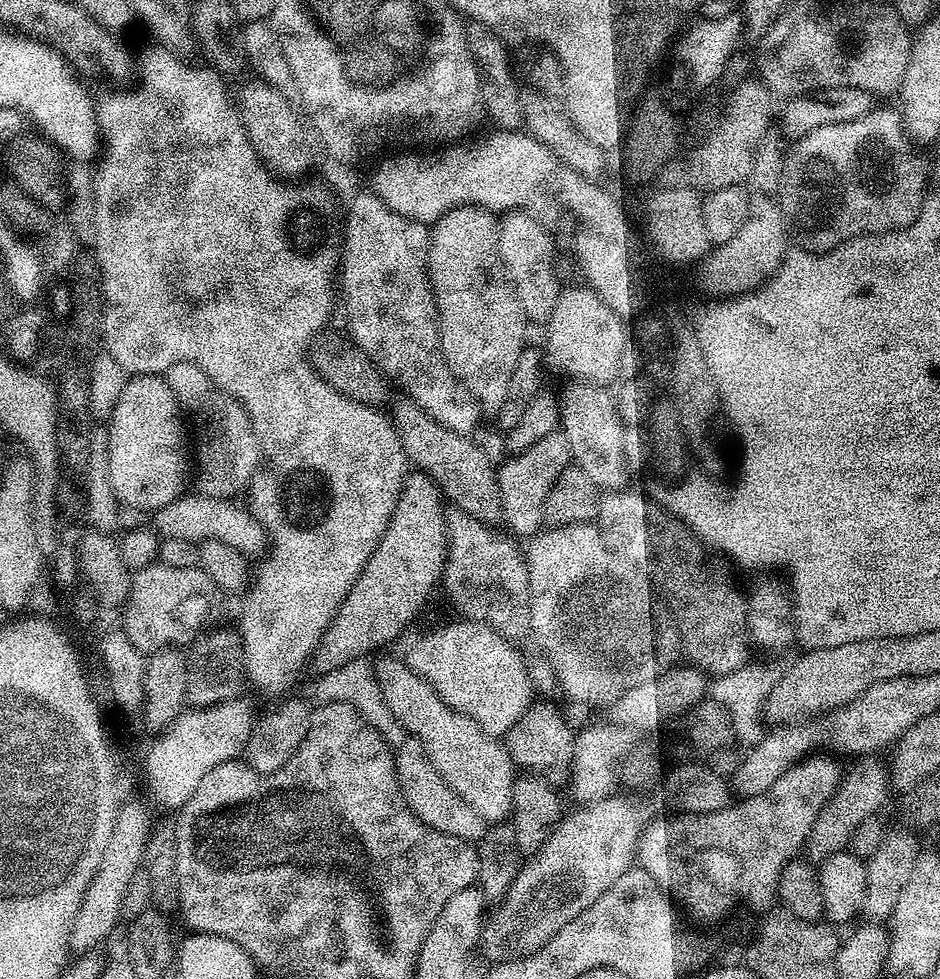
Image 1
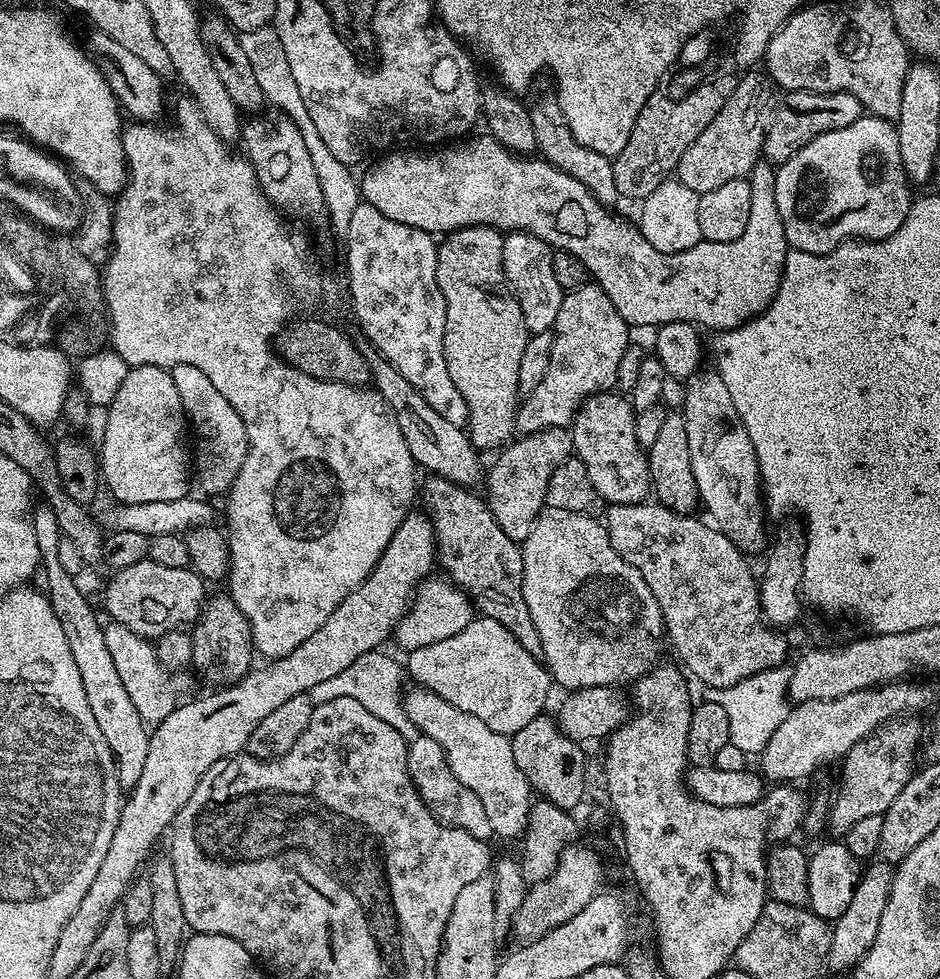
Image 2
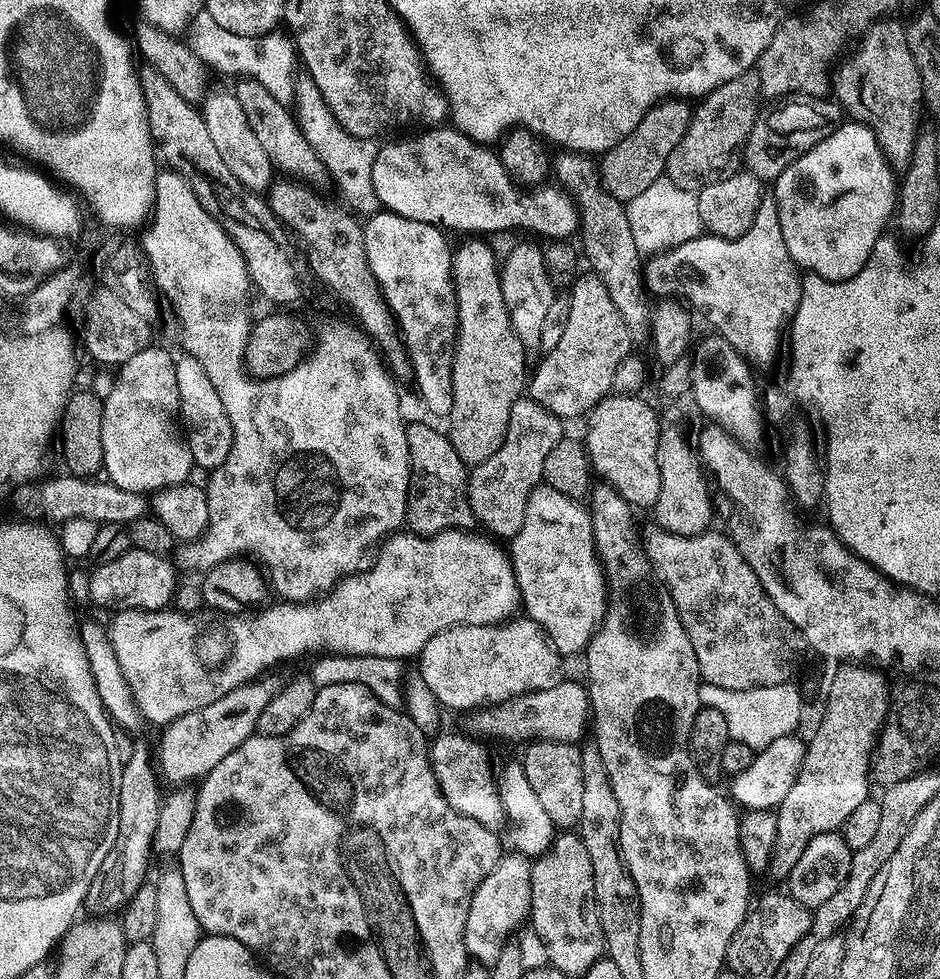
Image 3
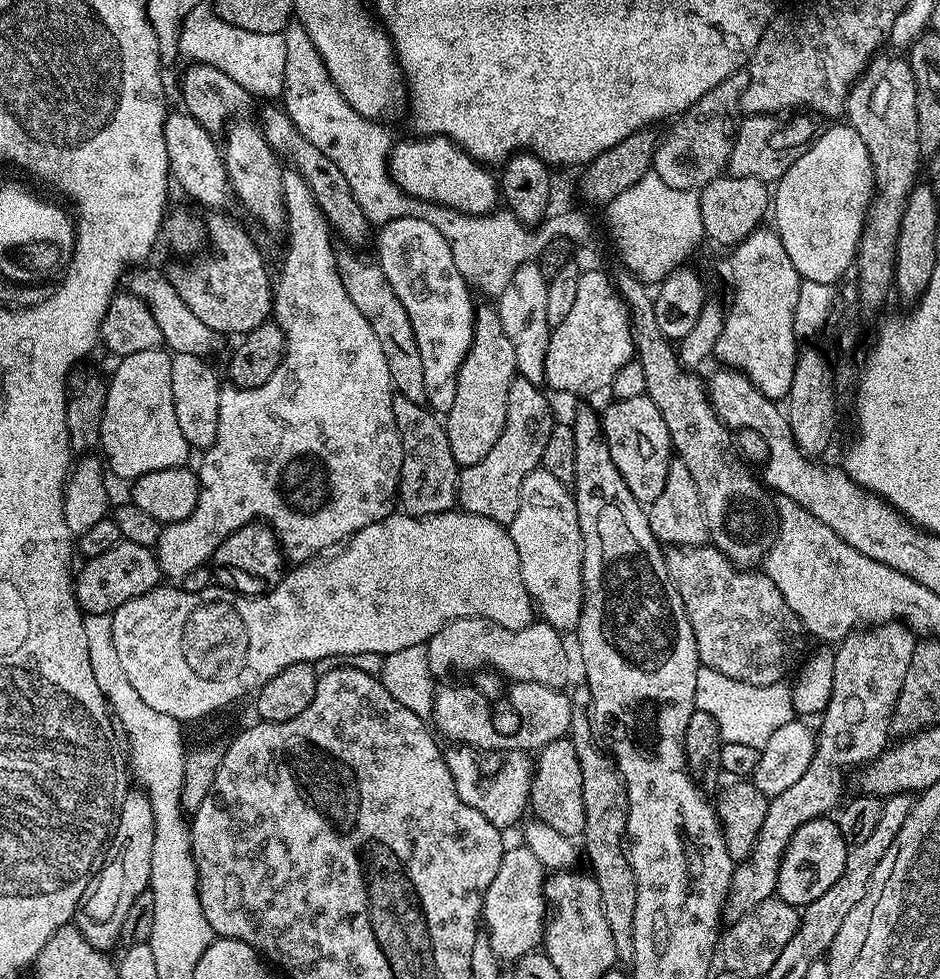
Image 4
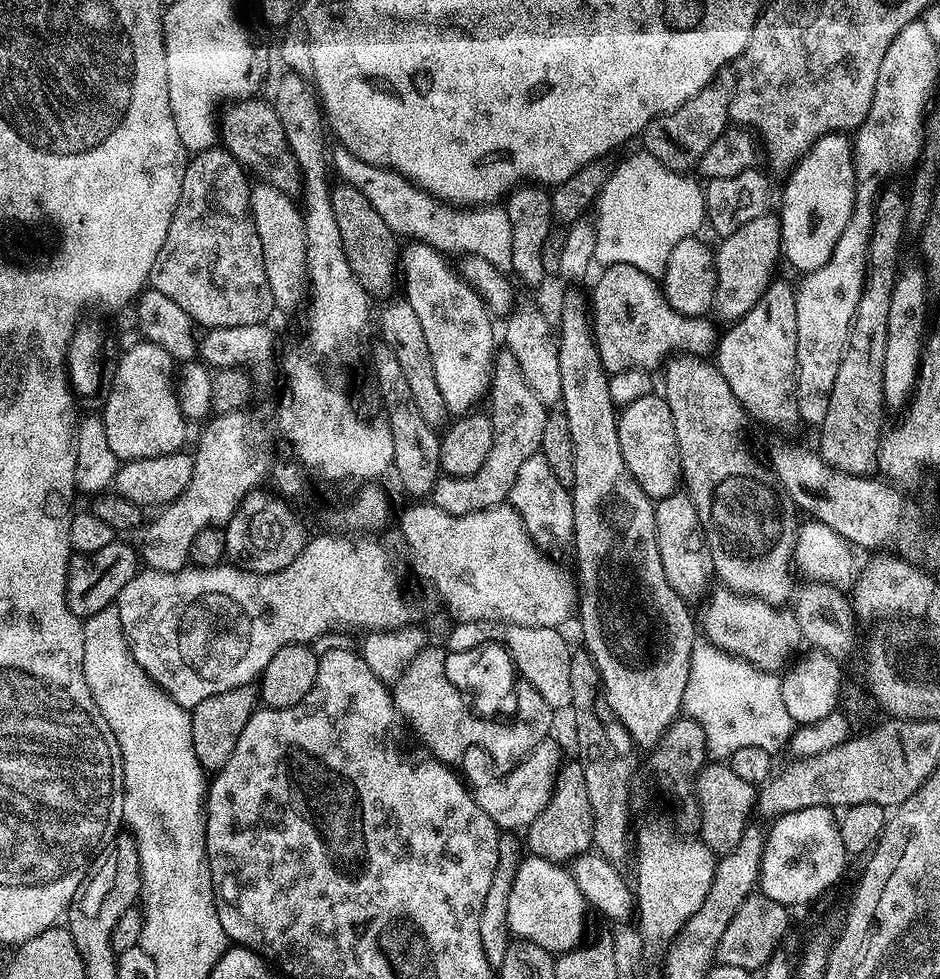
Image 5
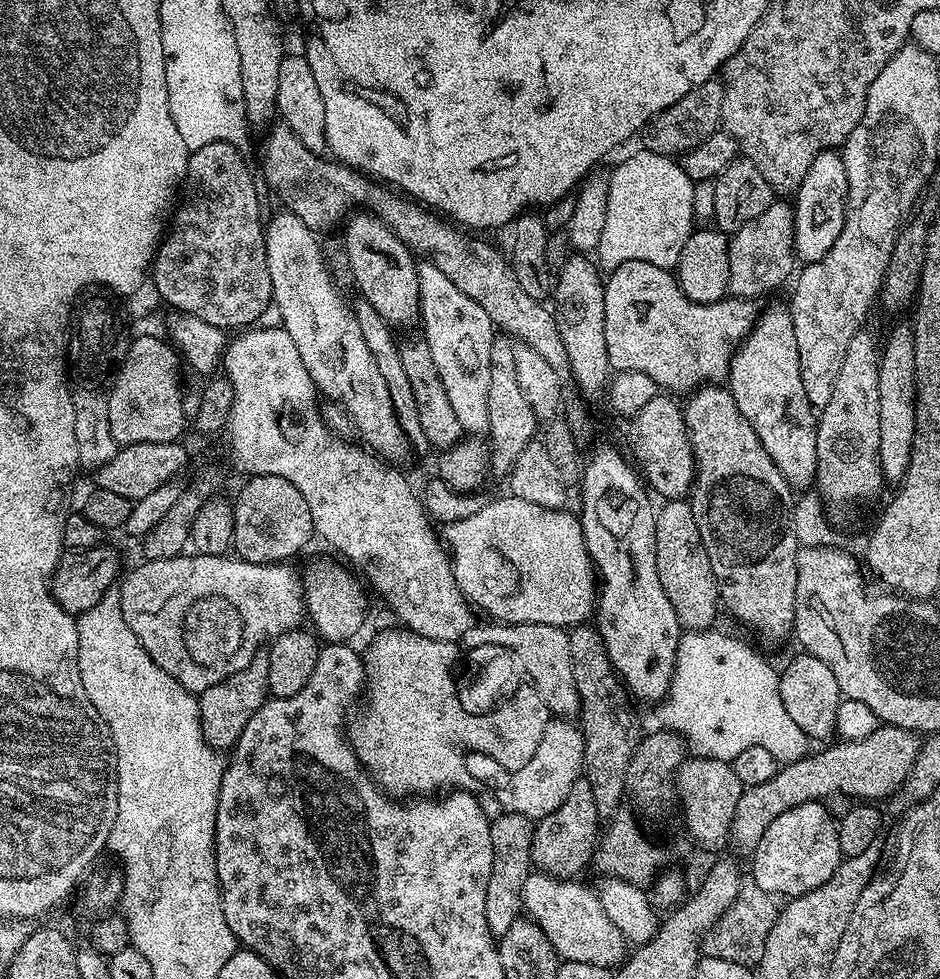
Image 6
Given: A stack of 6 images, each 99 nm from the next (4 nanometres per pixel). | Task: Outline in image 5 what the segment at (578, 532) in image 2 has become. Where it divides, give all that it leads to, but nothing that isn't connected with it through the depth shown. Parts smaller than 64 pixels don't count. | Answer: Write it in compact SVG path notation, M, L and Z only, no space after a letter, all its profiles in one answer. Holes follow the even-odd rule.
M537 454L526 458L526 463L518 469L518 478L514 478L508 500L524 523L525 531L537 545L543 546L551 540L571 541L574 530L572 493L558 482L558 478L554 478L554 470L550 470L544 456Z

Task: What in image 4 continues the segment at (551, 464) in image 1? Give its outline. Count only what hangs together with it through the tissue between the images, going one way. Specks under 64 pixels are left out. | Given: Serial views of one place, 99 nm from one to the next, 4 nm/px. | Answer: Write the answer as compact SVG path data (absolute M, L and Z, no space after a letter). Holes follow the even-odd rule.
M517 375L506 398L506 426L502 426L502 434L498 434L494 450L490 450L490 454L486 454L482 462L460 468L456 498L463 511L490 518L505 526L512 523L518 514L522 482L526 482L526 474L541 467L540 459L546 450L546 442L550 439L550 430L554 423L552 408L543 391L545 389L541 385L526 382L526 378Z

